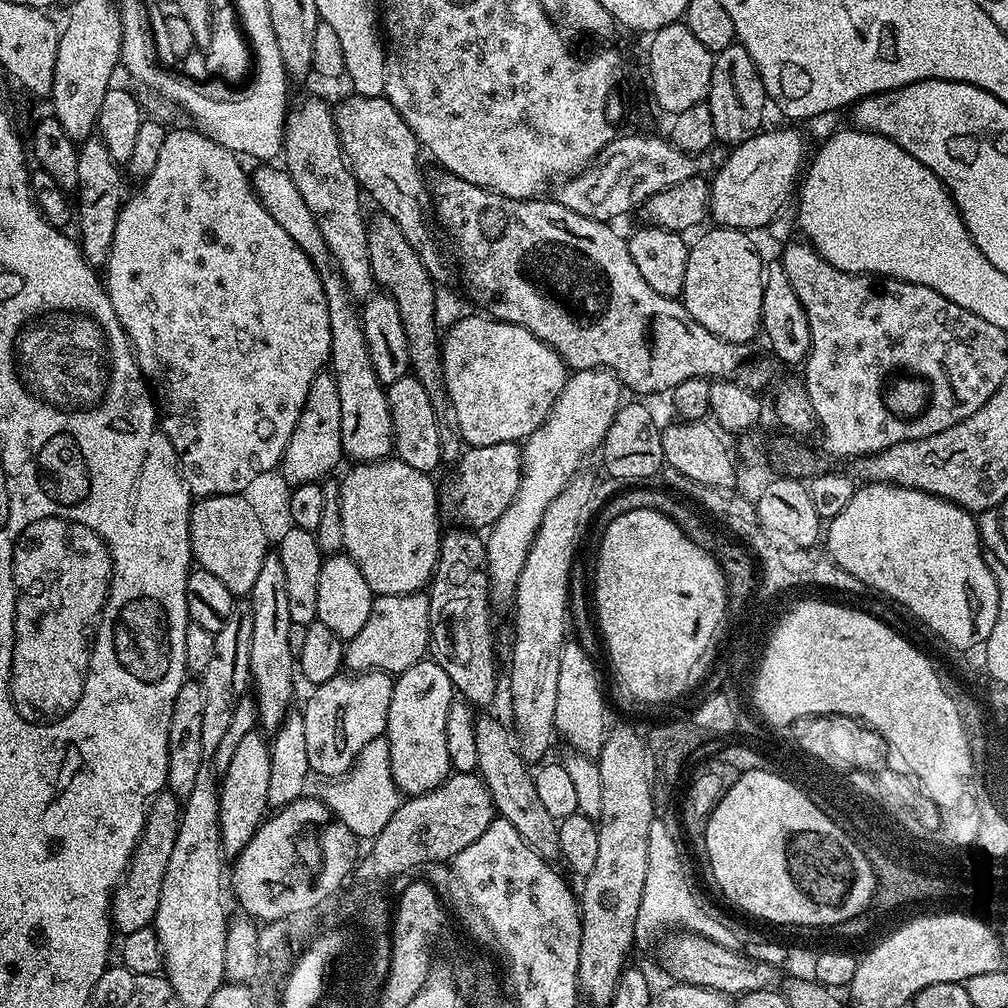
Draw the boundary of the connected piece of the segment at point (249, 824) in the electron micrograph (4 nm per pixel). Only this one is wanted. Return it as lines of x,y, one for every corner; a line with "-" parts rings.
259,731
248,732
239,743
230,760
230,766
222,774
220,790
220,851
225,857
235,858
260,829
268,808
268,787
270,786
270,744

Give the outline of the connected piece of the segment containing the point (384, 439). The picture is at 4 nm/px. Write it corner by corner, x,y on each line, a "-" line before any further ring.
264,162
256,169
251,169
250,179
256,197
266,206
270,218
298,242
300,249
310,258
314,270
320,276
322,290
326,294
328,313
330,314
330,334
332,335
332,355
330,371
338,382
338,399
342,402
342,446
345,457
353,456
356,462
385,459
393,451
392,423
388,393
381,384
378,374
374,374
374,366
370,362
370,352
366,350
364,323
360,321
359,311
354,307
348,294
344,279
336,270
332,255
328,253
326,238
318,230
318,222
314,222
314,214
310,214
310,206
302,199
298,186
294,186
294,178
290,178
287,167
272,168
271,163

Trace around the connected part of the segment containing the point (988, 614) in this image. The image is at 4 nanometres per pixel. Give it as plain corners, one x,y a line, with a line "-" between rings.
869,484
857,487
854,498
846,505
846,510
838,514
834,519
827,521
826,551
846,574
858,578
858,582
865,588
873,588
884,596
889,596
896,604
901,604
908,612
913,612
934,635
940,640
945,640
955,650
979,649
988,639
990,630
994,630
994,618
998,618
998,582
994,582
994,574
989,561
984,561
984,552
980,549
980,532
976,529
977,517
965,508
952,504
949,500
943,500
937,496
931,496
925,492
919,492
913,488
902,488
898,484

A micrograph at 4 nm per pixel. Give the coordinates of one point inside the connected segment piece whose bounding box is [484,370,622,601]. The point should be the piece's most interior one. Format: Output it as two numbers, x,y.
576,424

